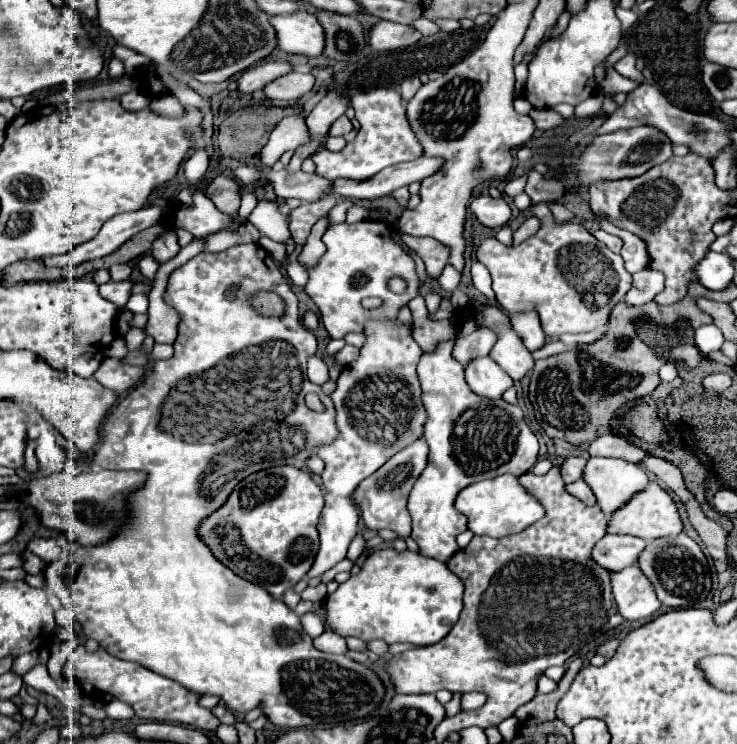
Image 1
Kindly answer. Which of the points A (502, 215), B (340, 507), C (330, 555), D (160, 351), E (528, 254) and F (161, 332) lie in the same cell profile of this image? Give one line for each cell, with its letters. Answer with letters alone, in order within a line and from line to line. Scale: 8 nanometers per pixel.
A
B C
D
E
F

